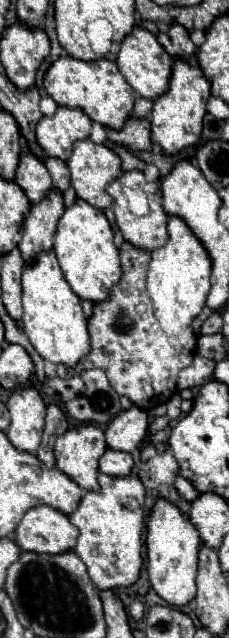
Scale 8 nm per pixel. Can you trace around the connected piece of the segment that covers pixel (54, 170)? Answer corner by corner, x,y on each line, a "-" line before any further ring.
47,156
45,158
45,166
53,178
53,186
63,192
67,186
69,186
69,180
71,180
71,172
67,168
67,162
63,162
61,158
53,158
53,156

